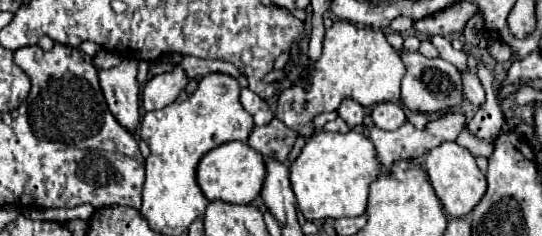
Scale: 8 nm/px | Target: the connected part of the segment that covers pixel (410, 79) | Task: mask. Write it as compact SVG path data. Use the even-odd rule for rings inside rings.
M387 33L387 41L401 53L401 59L407 67L407 73L401 81L401 99L405 107L411 111L421 111L421 113L431 113L431 111L449 111L457 109L463 99L461 91L461 73L457 71L455 65L443 61L441 57L437 59L427 59L421 53L407 53L403 51L403 37L399 33Z

